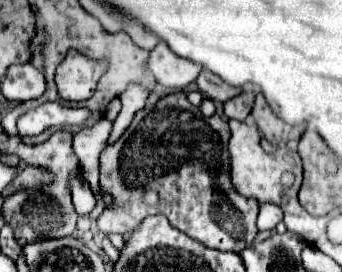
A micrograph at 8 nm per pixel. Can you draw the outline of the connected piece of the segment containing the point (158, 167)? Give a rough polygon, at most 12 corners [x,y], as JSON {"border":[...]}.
{"border":[[184,92],[100,156],[104,234],[146,216],[242,252],[258,202],[232,184],[228,124]]}

